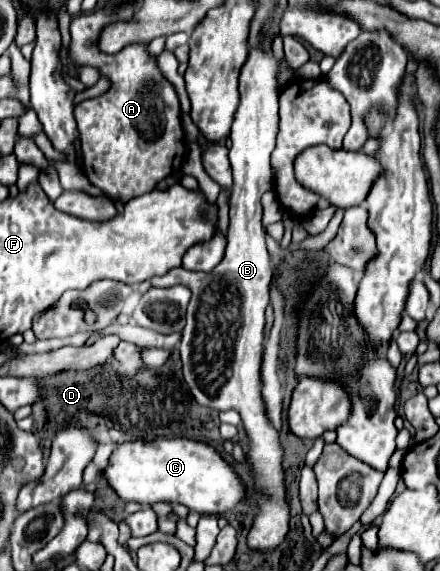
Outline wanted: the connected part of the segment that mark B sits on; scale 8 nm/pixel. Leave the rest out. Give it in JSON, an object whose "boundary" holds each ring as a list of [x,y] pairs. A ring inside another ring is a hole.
{"boundary":[[[250,47],[248,59],[242,65],[240,71],[240,105],[236,111],[236,119],[232,123],[230,133],[230,165],[234,173],[234,187],[232,187],[232,199],[230,199],[230,231],[228,231],[228,245],[224,259],[210,271],[210,273],[194,273],[186,271],[182,267],[170,269],[162,277],[154,277],[154,287],[172,287],[176,283],[186,285],[192,291],[194,305],[202,307],[206,305],[206,313],[194,313],[194,321],[186,321],[186,327],[182,331],[180,341],[180,359],[182,359],[182,371],[184,379],[194,395],[194,399],[204,405],[218,411],[236,409],[242,417],[242,425],[250,437],[250,459],[256,471],[256,501],[258,501],[258,515],[254,519],[254,525],[248,533],[248,545],[250,549],[274,549],[282,543],[282,539],[288,533],[288,505],[286,505],[286,491],[284,491],[284,471],[282,471],[282,447],[278,443],[278,431],[270,427],[264,403],[260,395],[260,363],[262,363],[262,341],[264,341],[264,311],[270,303],[270,281],[272,281],[272,269],[270,269],[270,255],[264,241],[264,225],[262,225],[262,205],[260,197],[270,189],[272,169],[270,169],[270,153],[276,147],[276,135],[278,135],[278,71],[288,69],[296,79],[298,77],[320,77],[320,69],[316,61],[306,61],[302,67],[292,69],[288,61],[278,61],[272,51],[266,51],[262,47]]]}

